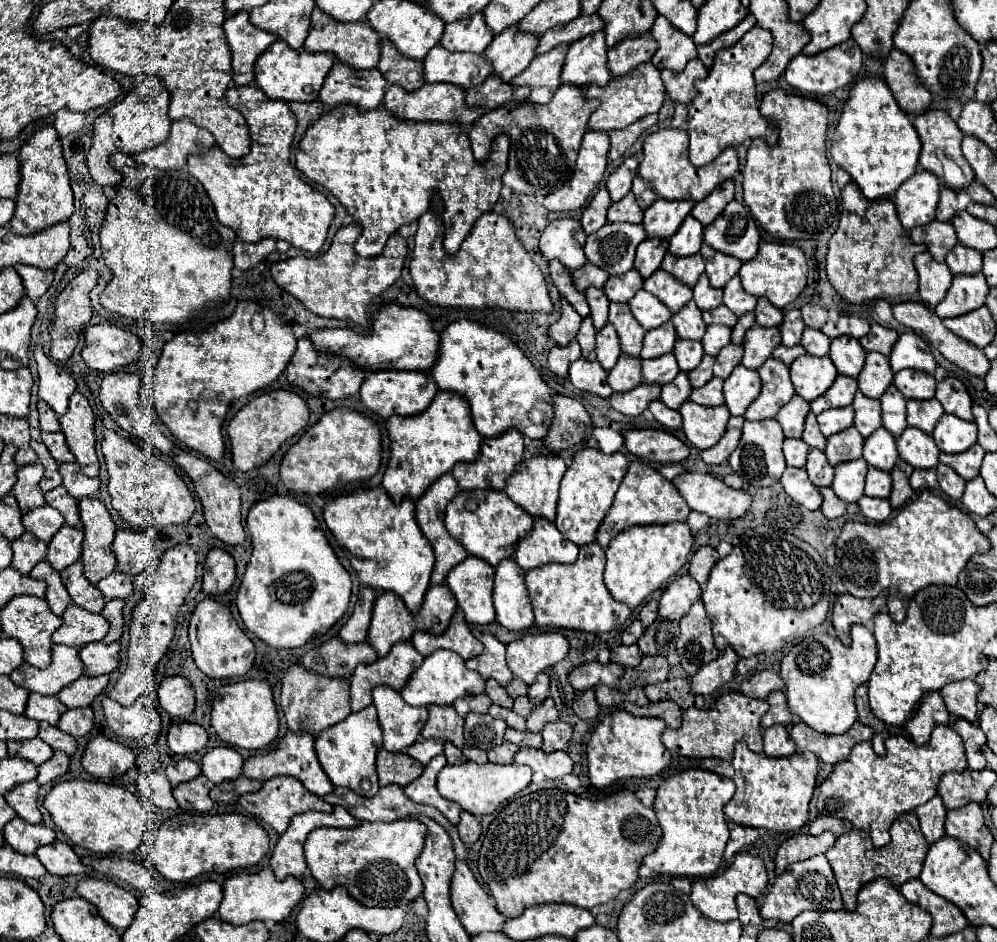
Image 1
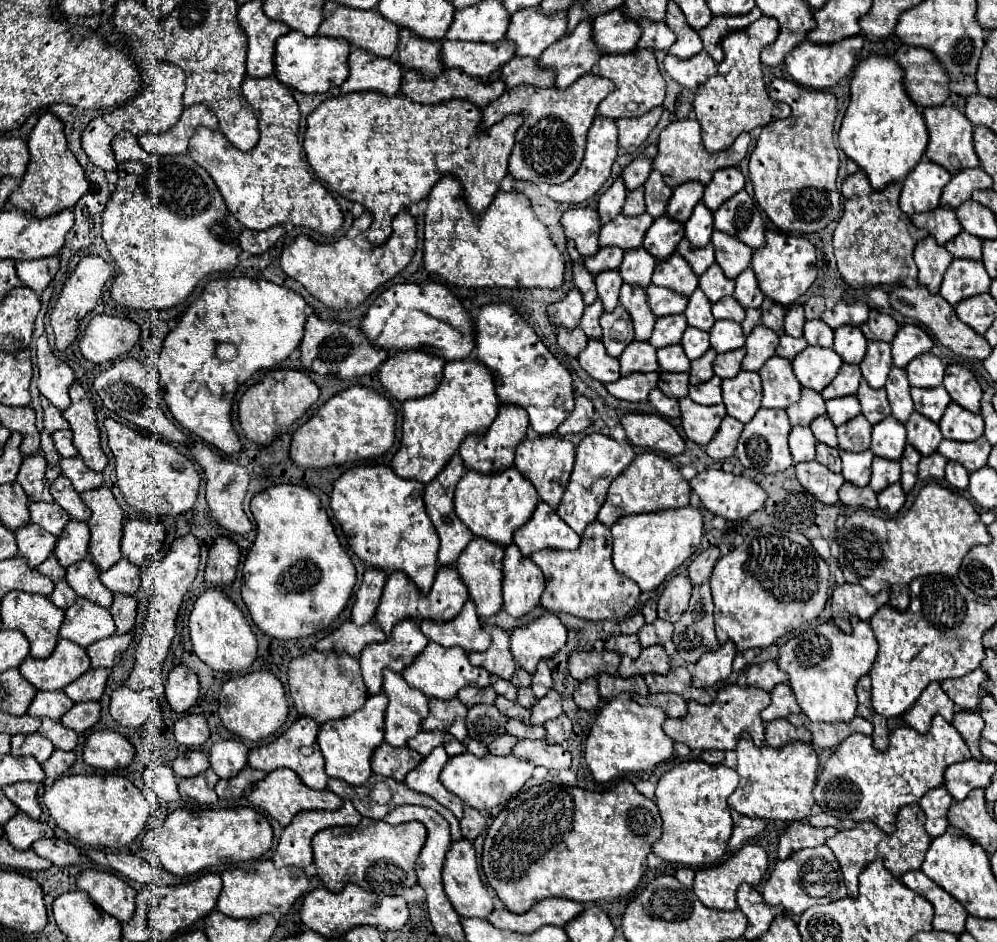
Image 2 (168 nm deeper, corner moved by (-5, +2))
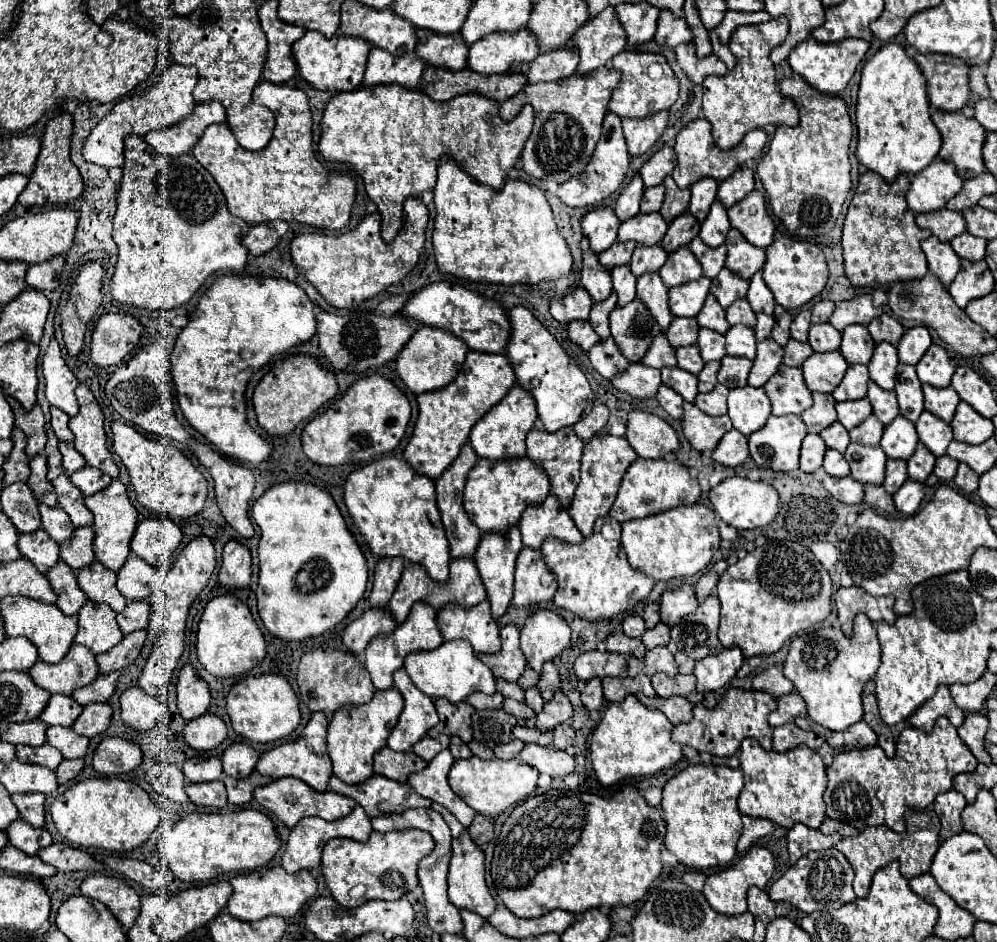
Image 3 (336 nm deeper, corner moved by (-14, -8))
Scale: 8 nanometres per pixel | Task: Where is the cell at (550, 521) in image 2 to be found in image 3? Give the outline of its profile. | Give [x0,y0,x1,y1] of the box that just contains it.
[519,496,583,550]

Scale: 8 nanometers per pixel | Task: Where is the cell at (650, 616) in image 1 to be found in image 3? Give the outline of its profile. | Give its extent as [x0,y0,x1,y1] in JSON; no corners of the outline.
[643,604,661,628]

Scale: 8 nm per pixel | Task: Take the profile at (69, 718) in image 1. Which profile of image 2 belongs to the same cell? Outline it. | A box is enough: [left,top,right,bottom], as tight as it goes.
[60,702,100,734]

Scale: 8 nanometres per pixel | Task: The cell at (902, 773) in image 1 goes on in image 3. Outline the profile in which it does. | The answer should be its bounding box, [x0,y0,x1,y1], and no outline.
[823,718,977,836]

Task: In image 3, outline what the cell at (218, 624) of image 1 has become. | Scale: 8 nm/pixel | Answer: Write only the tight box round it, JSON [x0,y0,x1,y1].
[197,594,265,678]

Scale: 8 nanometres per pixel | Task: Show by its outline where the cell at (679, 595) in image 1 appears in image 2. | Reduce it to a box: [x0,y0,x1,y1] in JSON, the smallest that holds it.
[658,576,692,622]

